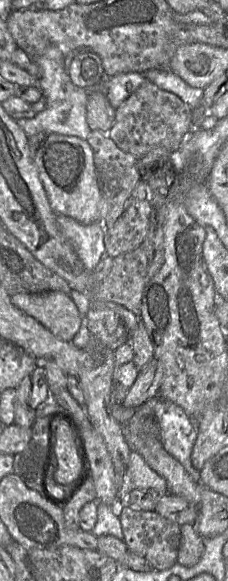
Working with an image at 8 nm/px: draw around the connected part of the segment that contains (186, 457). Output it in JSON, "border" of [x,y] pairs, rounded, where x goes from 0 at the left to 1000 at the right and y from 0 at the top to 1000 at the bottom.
{"border":[[[702,678],[654,688],[675,690],[671,711],[702,730],[697,759],[715,771],[803,802],[855,831],[877,831],[877,811],[842,799],[864,728],[794,701],[719,688]]]}

